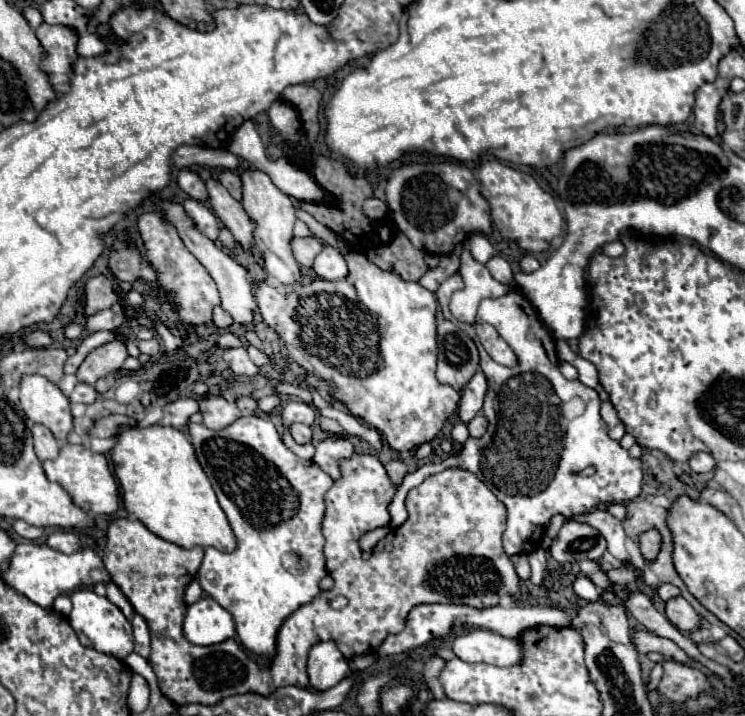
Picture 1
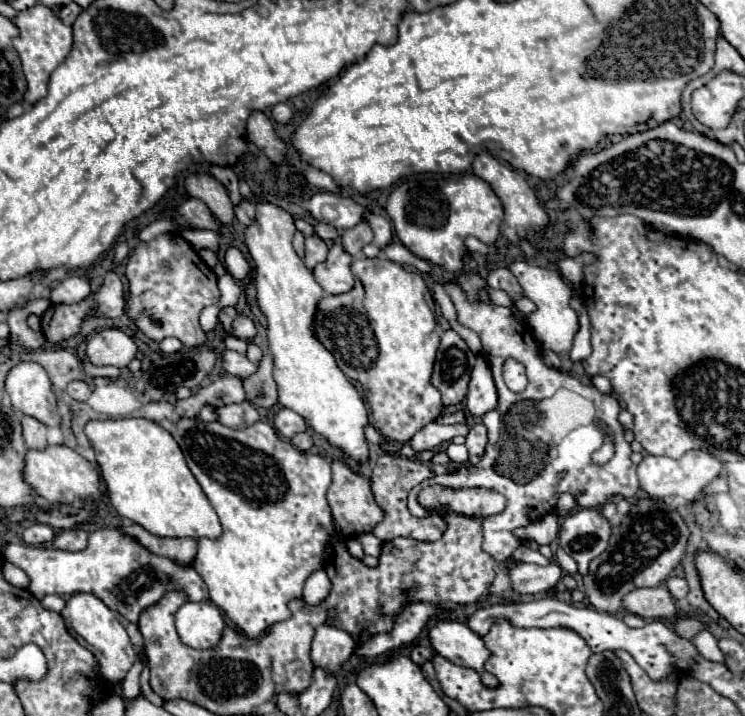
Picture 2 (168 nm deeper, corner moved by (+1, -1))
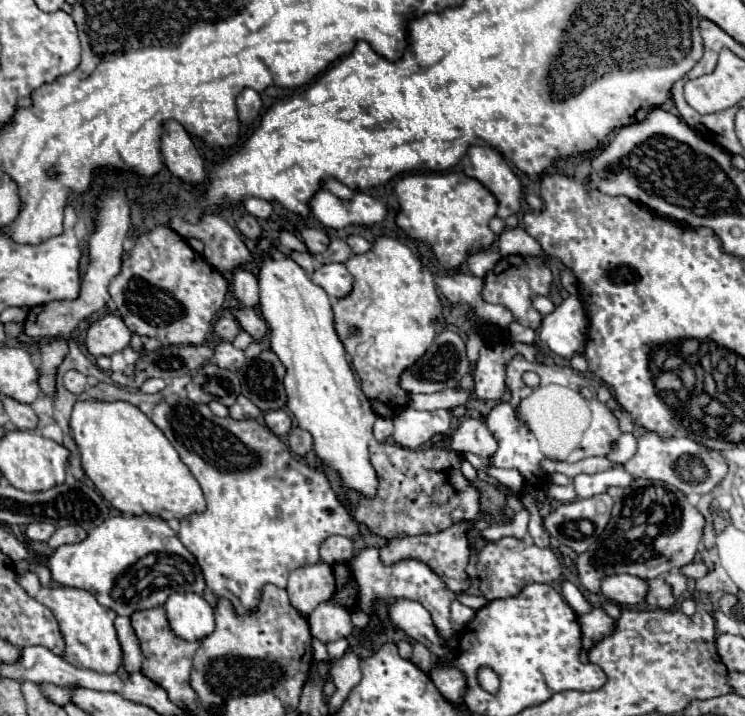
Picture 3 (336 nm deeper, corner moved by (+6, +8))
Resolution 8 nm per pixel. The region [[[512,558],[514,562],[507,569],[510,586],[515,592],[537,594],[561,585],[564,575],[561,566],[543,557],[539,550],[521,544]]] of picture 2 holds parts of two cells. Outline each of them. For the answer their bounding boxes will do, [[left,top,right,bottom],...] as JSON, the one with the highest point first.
[[512,544,550,566],[507,561,564,594]]

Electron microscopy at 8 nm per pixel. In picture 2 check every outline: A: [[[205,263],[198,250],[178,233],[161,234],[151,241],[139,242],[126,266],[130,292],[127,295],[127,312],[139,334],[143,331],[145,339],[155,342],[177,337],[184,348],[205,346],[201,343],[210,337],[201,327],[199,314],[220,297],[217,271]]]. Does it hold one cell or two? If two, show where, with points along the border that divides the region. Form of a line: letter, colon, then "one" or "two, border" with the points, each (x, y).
A: one

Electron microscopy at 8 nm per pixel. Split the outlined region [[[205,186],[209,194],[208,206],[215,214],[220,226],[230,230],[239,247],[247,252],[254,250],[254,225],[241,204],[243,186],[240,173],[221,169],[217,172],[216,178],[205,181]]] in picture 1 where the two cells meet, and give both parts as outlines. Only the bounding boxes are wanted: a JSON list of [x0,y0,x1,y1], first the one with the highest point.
[[216,169,243,201],[205,177,254,252]]

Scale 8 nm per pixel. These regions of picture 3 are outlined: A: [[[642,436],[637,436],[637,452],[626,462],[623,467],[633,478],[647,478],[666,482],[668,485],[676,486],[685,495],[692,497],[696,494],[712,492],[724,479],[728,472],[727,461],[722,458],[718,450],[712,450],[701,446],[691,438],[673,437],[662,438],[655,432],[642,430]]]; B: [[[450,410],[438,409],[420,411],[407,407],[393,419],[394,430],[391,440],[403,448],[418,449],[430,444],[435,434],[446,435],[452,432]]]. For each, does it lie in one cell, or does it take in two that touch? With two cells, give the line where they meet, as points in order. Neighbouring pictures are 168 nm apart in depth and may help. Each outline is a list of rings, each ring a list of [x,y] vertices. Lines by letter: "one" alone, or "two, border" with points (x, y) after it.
A: one
B: one

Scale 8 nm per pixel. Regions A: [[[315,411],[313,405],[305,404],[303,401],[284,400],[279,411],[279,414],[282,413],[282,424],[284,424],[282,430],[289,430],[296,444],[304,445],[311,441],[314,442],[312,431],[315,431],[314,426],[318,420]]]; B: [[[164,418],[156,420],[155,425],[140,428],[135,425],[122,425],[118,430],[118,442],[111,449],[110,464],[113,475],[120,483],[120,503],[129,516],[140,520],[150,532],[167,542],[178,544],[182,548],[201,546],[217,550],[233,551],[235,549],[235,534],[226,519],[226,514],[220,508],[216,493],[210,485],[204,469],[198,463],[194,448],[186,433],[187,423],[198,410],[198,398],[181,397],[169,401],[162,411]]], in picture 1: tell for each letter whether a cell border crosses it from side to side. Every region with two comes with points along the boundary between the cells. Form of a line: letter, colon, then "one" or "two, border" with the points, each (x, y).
A: two, border (313, 428), (310, 425), (295, 422), (289, 429)
B: two, border (156, 424), (170, 425), (183, 429)

